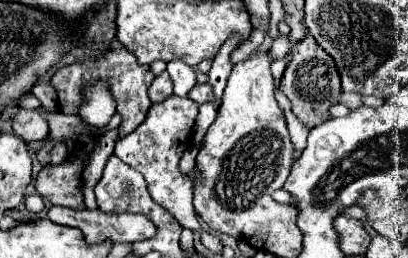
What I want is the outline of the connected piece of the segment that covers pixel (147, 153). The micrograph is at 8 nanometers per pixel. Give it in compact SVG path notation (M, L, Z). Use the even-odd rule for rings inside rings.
M172 95L166 101L152 105L146 121L116 143L114 155L144 175L152 199L164 209L168 209L182 227L202 231L192 207L192 181L190 177L184 177L178 171L178 161L182 153L190 147L190 133L196 115L198 115L198 103L194 103L192 99Z

